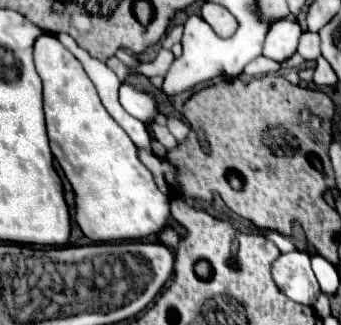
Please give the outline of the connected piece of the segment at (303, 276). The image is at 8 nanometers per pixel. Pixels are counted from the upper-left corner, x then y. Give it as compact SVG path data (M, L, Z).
M303 251L281 255L273 265L273 279L277 279L281 291L301 305L313 305L321 293L319 283L309 265L309 257Z

